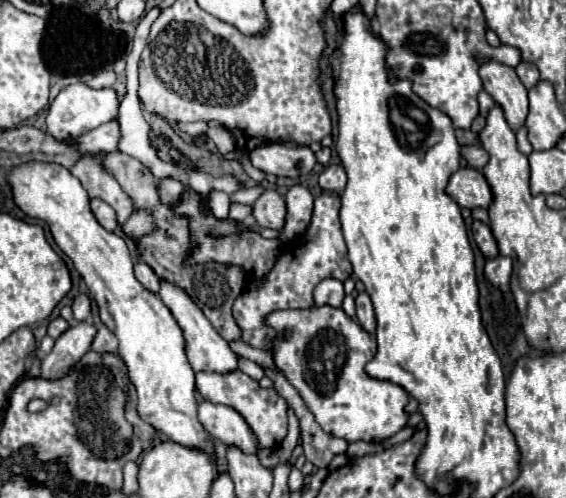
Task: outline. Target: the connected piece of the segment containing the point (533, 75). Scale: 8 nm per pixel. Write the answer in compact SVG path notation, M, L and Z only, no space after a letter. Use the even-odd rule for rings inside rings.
M519 62L519 66L515 70L517 70L517 76L521 78L525 88L535 86L539 82L539 70L537 70L535 64L531 64L531 62Z

